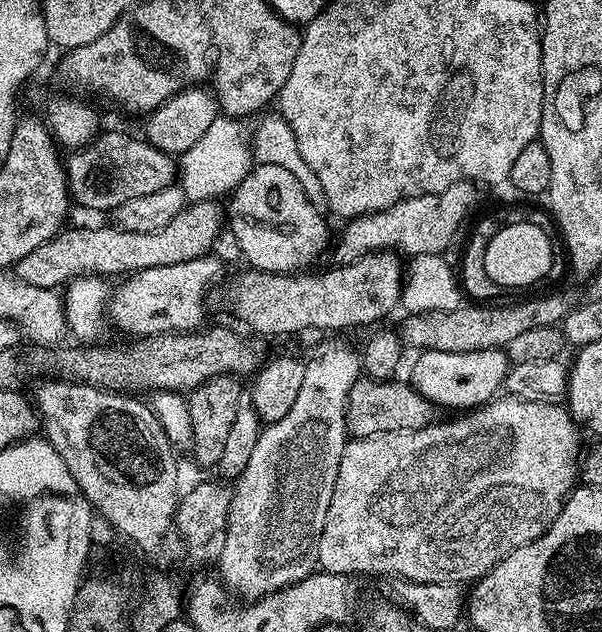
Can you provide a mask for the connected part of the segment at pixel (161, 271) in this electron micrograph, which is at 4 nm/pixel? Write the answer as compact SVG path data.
M210 254L202 255L193 261L181 261L181 265L161 265L157 269L145 269L134 272L124 278L119 288L114 288L109 299L109 319L116 323L123 331L133 333L135 337L148 335L169 335L172 333L195 333L203 323L203 298L207 290L222 277L224 264Z

